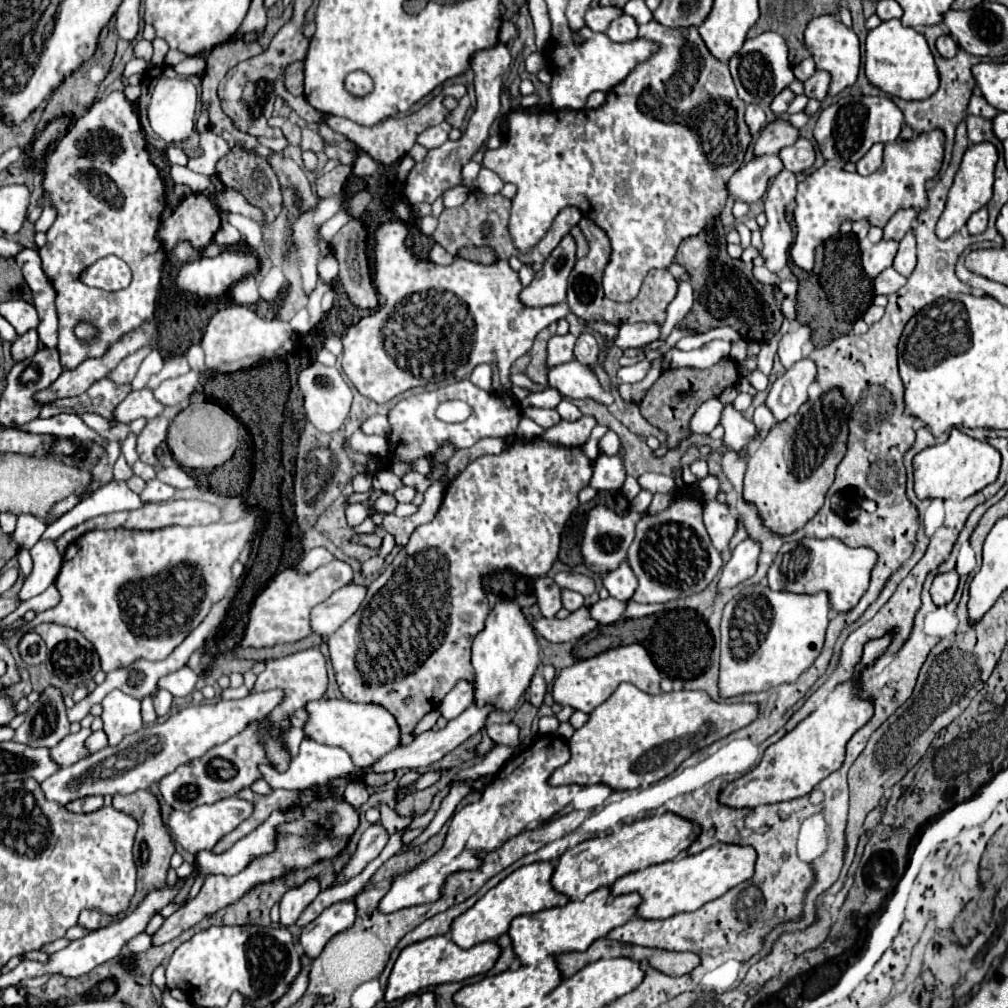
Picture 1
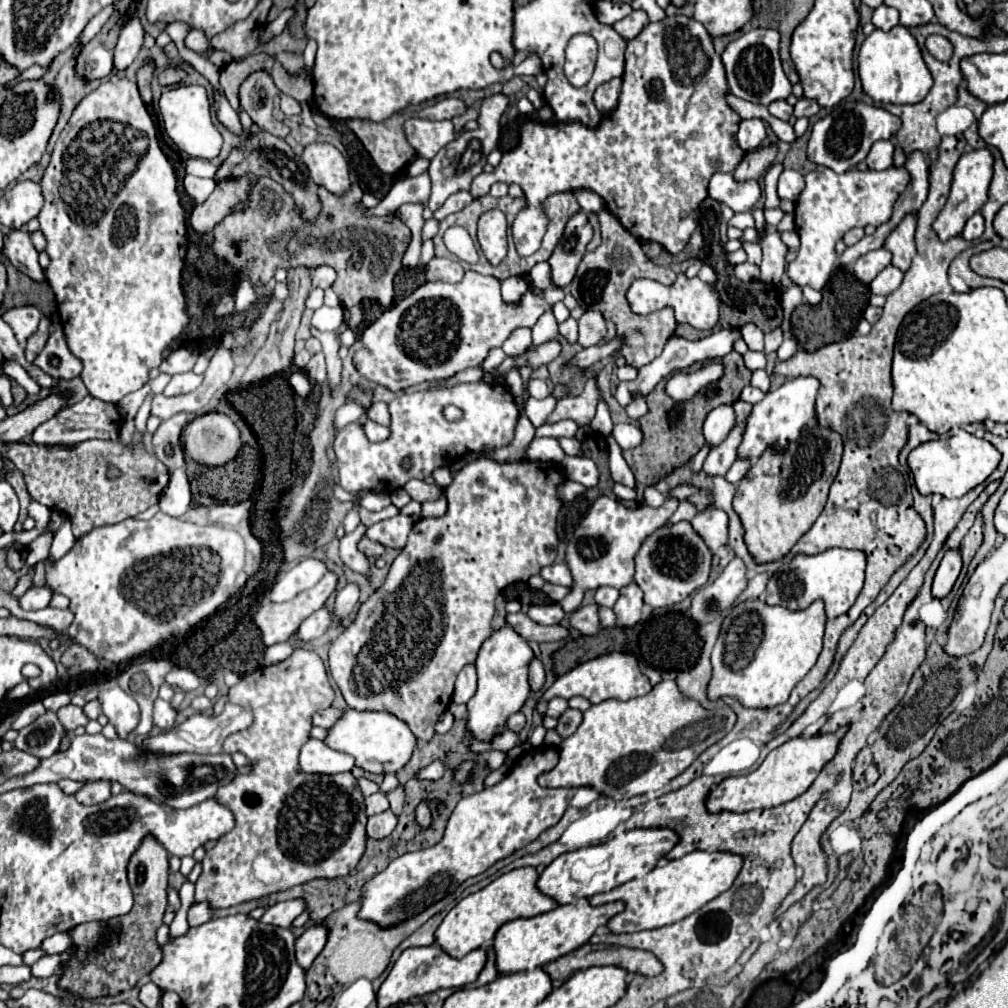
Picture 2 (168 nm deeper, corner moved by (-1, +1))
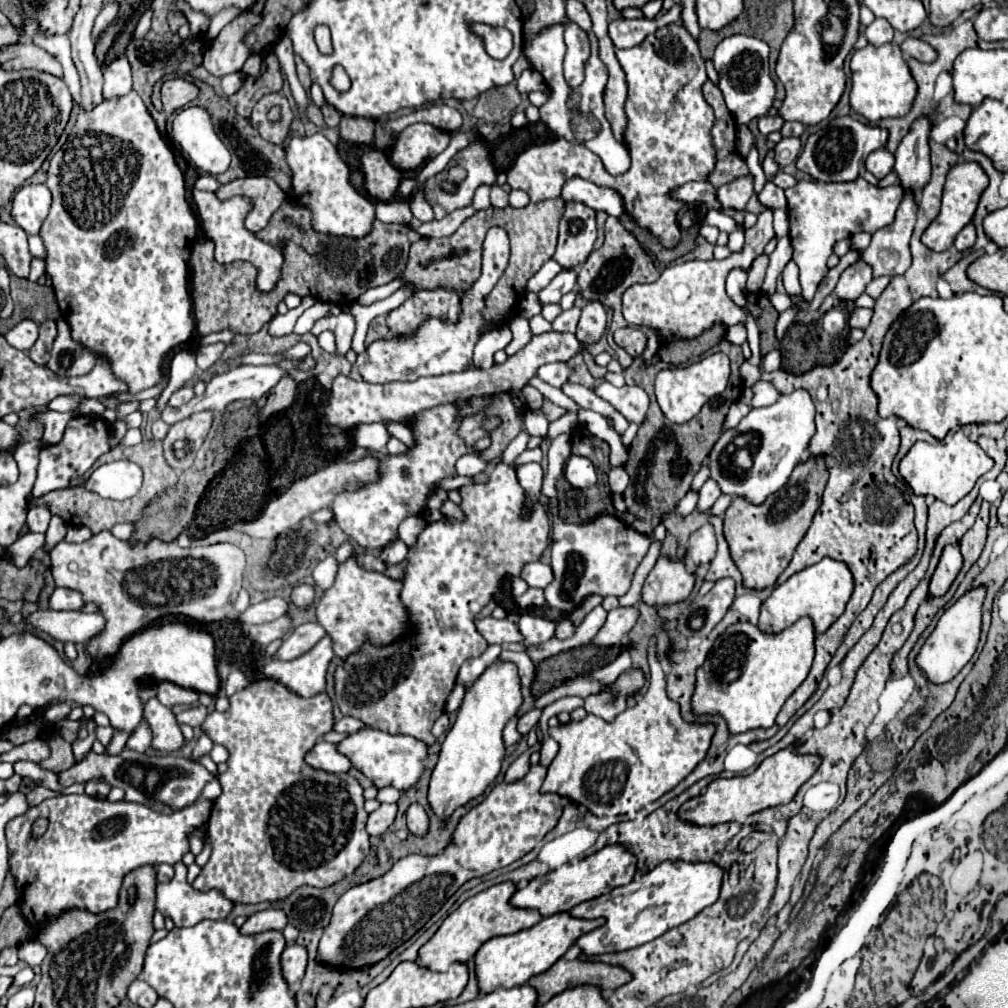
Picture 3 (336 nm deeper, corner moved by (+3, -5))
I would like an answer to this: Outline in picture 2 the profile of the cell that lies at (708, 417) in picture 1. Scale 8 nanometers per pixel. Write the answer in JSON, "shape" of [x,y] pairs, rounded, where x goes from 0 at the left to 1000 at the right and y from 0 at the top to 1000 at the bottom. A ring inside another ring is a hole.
{"shape":[[[726,403],[708,405],[698,419],[700,438],[704,442],[714,442],[714,438],[718,438],[728,421],[730,421],[730,409],[726,407]]]}

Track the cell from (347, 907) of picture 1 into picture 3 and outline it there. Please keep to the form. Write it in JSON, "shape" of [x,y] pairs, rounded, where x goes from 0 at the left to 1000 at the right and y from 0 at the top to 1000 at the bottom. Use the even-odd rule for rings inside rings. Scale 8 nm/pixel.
{"shape":[[[288,937],[280,944],[280,964],[286,976],[296,976],[302,970],[306,956],[306,942],[298,937]]]}

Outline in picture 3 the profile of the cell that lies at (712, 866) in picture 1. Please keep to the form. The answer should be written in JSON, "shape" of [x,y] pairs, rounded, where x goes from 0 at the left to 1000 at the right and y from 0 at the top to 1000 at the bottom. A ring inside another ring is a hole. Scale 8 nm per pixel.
{"shape":[[[661,853],[651,859],[647,865],[641,865],[633,873],[627,873],[621,879],[609,881],[607,885],[581,893],[565,903],[571,911],[601,911],[601,917],[579,927],[571,937],[579,946],[599,946],[615,944],[635,937],[641,937],[661,923],[671,921],[687,913],[694,903],[708,897],[714,889],[718,863],[708,855],[679,855],[679,853]]]}

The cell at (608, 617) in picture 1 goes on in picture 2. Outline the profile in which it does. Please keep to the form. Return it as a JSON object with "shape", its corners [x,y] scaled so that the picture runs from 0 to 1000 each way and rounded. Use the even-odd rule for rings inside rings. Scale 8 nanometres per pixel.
{"shape":[[[577,601],[565,609],[565,623],[573,625],[579,631],[591,629],[593,623],[593,601]]]}

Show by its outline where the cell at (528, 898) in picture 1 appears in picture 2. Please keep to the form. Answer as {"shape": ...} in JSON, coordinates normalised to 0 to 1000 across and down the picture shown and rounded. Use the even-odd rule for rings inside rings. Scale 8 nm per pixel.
{"shape":[[[526,859],[512,861],[492,871],[490,875],[486,875],[482,881],[462,889],[442,907],[442,911],[431,925],[431,937],[437,938],[448,950],[458,950],[460,946],[486,935],[498,917],[512,911],[528,911],[528,909],[550,903],[554,897],[548,891],[536,887],[536,883],[532,881],[532,873],[534,873],[532,861],[526,861]]]}

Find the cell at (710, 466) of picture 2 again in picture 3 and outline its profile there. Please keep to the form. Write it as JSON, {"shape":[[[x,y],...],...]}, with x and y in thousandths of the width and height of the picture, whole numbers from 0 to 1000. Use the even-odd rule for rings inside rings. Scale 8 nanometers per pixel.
{"shape":[[[702,474],[702,476],[698,478],[698,482],[694,484],[694,496],[692,496],[690,506],[700,508],[702,504],[706,504],[706,500],[712,496],[712,492],[714,492],[714,482],[712,482],[712,478],[706,476],[706,474]]]}

